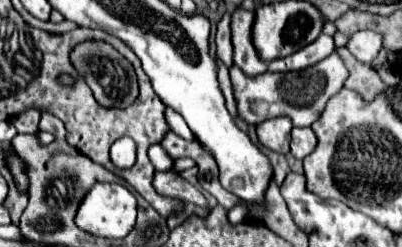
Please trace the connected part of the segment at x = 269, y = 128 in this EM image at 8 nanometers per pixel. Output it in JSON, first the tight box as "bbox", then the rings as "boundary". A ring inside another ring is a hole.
{"bbox":[257,117,291,153],"boundary":[[[279,117],[279,119],[267,119],[257,125],[257,137],[259,143],[269,147],[275,153],[289,153],[289,143],[291,143],[291,121],[289,117]]]}

